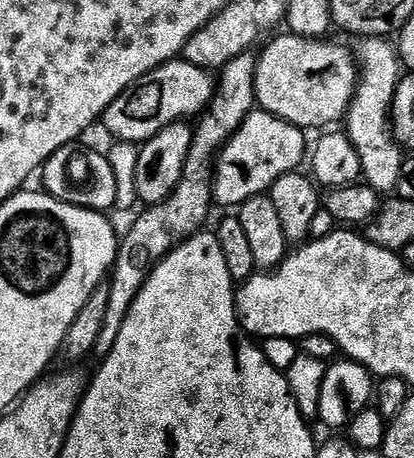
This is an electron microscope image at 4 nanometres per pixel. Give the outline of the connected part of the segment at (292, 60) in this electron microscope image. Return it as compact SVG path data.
M288 33L287 38L275 38L260 53L256 61L255 76L255 101L264 110L268 110L270 114L276 114L281 120L291 122L294 126L300 128L308 128L307 126L323 126L319 128L327 128L330 122L335 122L344 117L347 109L351 106L351 99L355 96L355 88L357 85L357 58L350 54L343 46L338 46L335 42L327 42L328 40L320 40L318 38L300 38L298 34Z

